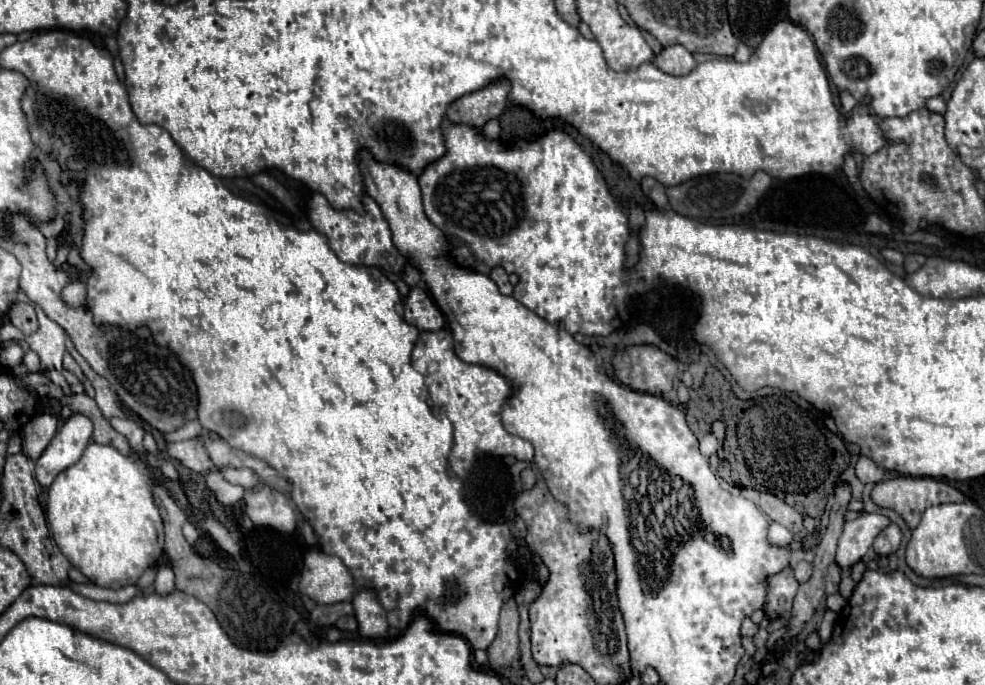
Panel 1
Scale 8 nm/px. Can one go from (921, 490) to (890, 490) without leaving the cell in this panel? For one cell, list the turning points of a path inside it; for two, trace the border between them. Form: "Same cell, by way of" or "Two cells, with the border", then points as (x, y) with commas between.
Same cell, by way of (905, 485)

